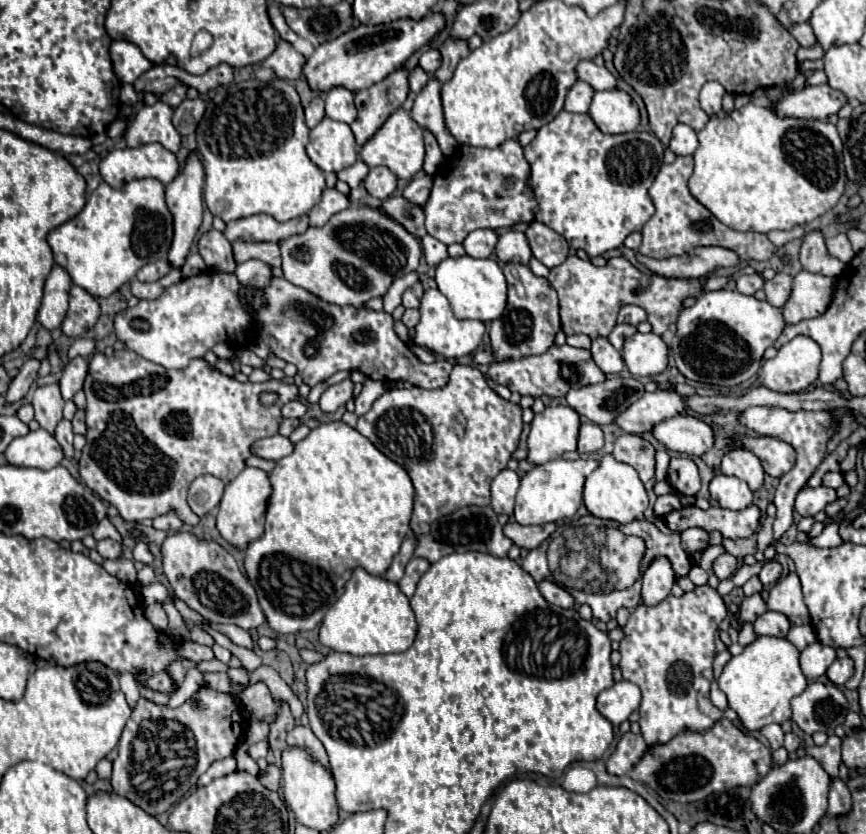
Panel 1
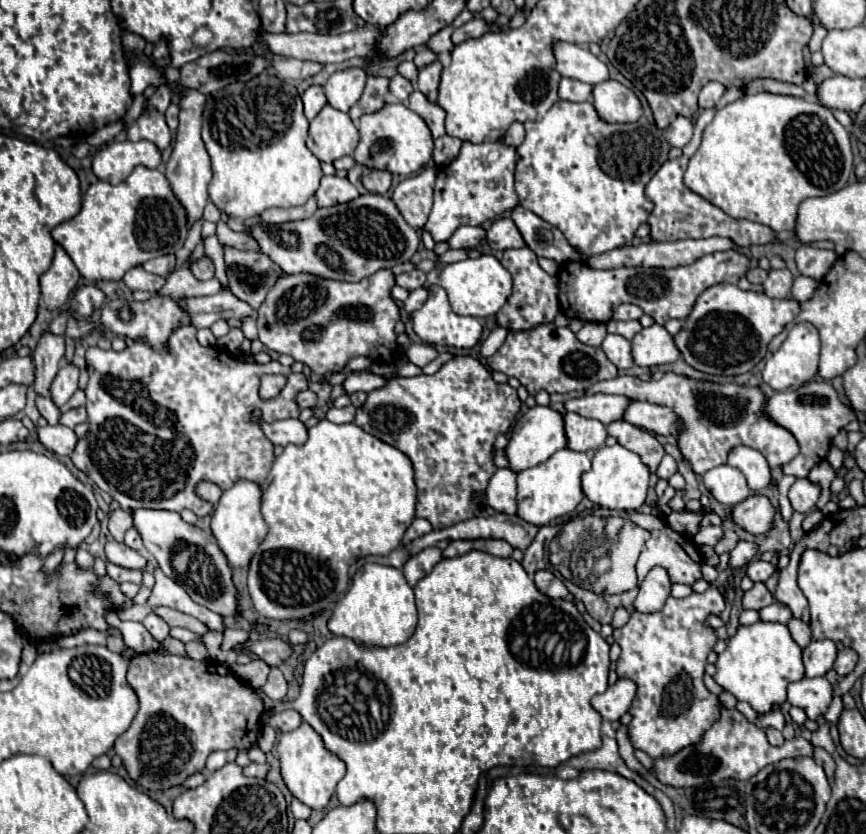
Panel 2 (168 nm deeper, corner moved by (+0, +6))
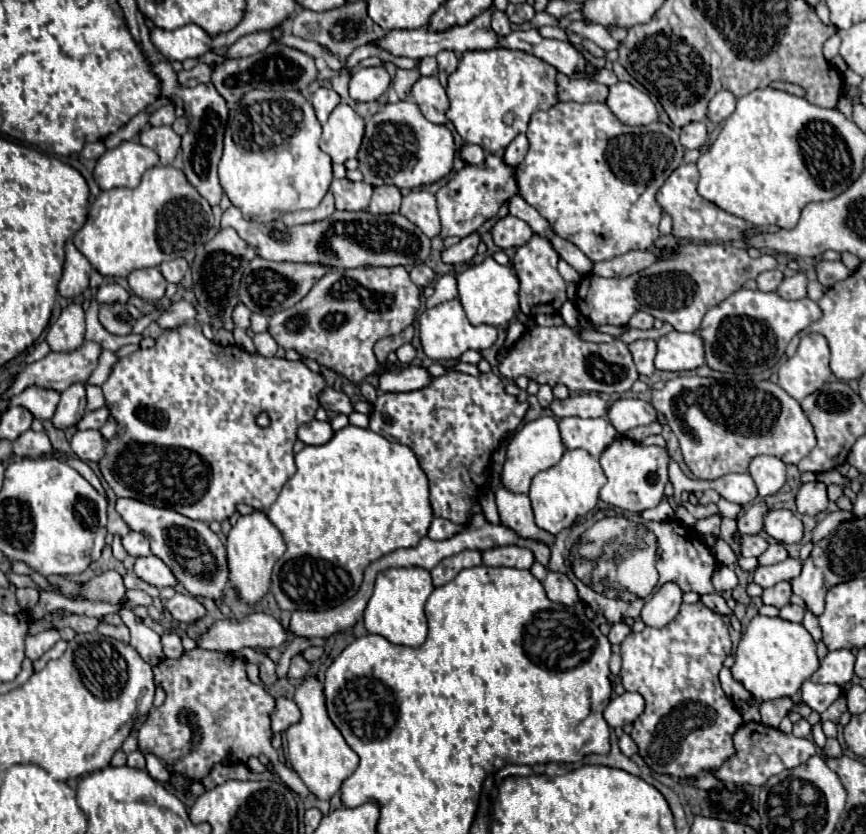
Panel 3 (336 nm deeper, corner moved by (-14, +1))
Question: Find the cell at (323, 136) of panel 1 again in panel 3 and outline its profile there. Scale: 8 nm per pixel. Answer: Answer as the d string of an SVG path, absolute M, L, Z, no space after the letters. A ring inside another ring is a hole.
M341 103L323 125L321 149L333 159L333 163L345 163L351 157L357 157L363 135L365 121L349 105Z

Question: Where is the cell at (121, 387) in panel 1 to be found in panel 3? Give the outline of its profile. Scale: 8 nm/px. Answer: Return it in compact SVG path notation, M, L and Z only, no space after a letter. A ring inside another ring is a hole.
M191 321L185 323L183 327L165 331L163 335L157 337L155 345L149 349L141 349L135 351L123 359L119 359L119 363L115 363L109 379L103 383L103 395L105 395L105 407L109 409L111 417L117 421L117 435L113 439L113 443L117 443L117 451L105 451L103 459L99 461L99 471L103 475L103 479L109 483L109 487L115 491L117 497L127 497L127 499L139 499L147 505L155 505L155 507L165 507L165 509L173 509L189 519L197 519L203 523L211 523L211 521L223 521L229 519L235 513L235 505L237 503L249 503L255 509L263 509L267 511L283 483L297 471L295 461L293 461L293 445L297 441L297 427L303 423L311 423L315 419L315 411L319 407L319 393L325 389L325 379L321 373L313 373L309 371L301 361L287 361L287 359L279 359L279 357L261 357L261 355L249 355L245 353L241 347L237 345L217 345L213 341L209 341L203 331L201 331L201 323L199 321ZM259 411L267 411L271 417L271 425L267 429L261 429L255 423L255 417Z

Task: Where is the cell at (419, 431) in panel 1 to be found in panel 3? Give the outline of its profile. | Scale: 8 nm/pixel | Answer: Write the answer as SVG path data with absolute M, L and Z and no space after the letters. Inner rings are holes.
M451 371L417 391L381 393L373 405L369 429L415 451L429 479L433 515L463 525L487 487L485 469L493 451L505 435L515 433L527 409L527 401L519 401L505 391L499 375L473 377Z

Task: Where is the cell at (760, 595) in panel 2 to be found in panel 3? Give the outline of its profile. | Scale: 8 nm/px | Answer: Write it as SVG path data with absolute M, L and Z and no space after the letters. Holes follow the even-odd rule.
M781 581L781 583L765 589L763 595L761 595L761 599L763 599L765 605L773 605L777 609L785 607L789 603L789 597L791 597L791 585L789 585L789 581Z

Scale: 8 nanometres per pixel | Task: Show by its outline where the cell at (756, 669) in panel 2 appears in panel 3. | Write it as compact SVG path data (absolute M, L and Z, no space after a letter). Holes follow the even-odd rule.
M757 615L749 623L749 627L745 629L745 633L737 645L735 665L731 667L731 673L733 673L735 681L739 681L759 703L763 703L763 701L773 701L773 699L781 699L781 697L793 697L801 689L803 681L807 681L817 669L819 669L819 659L815 653L815 641L801 623L791 623L781 617Z

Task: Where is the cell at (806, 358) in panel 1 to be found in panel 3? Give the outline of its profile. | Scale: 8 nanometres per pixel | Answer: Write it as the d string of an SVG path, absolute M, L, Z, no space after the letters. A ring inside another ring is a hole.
M807 333L797 353L779 367L779 387L801 401L831 377L827 339L819 333Z

